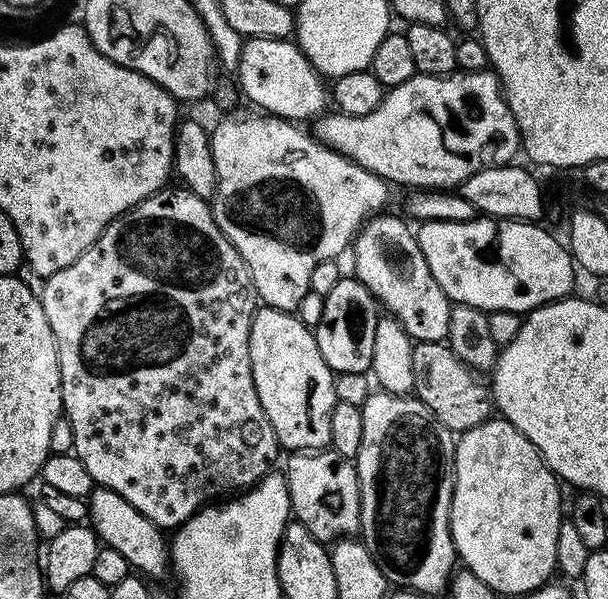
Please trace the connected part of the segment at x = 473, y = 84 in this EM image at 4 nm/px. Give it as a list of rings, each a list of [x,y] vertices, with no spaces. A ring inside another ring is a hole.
[[[458,70],[452,76],[418,74],[407,82],[388,89],[379,106],[371,110],[371,114],[348,116],[333,110],[313,120],[311,132],[328,148],[335,149],[368,172],[373,172],[393,186],[406,184],[409,190],[456,189],[479,170],[514,163],[516,156],[513,155],[521,148],[521,131],[517,129],[496,75],[489,70]]]

